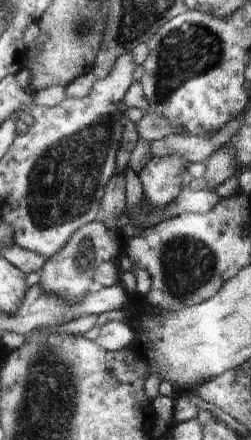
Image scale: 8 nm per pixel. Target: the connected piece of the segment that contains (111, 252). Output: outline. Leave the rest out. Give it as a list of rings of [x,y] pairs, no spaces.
[[[96,220],[89,222],[86,226],[78,228],[70,238],[68,244],[54,256],[45,260],[40,274],[40,286],[44,292],[58,296],[60,300],[68,300],[68,304],[82,300],[88,292],[96,288],[94,275],[96,268],[104,262],[112,262],[116,256],[123,252],[123,242],[119,242],[115,236],[112,236],[110,229]]]

